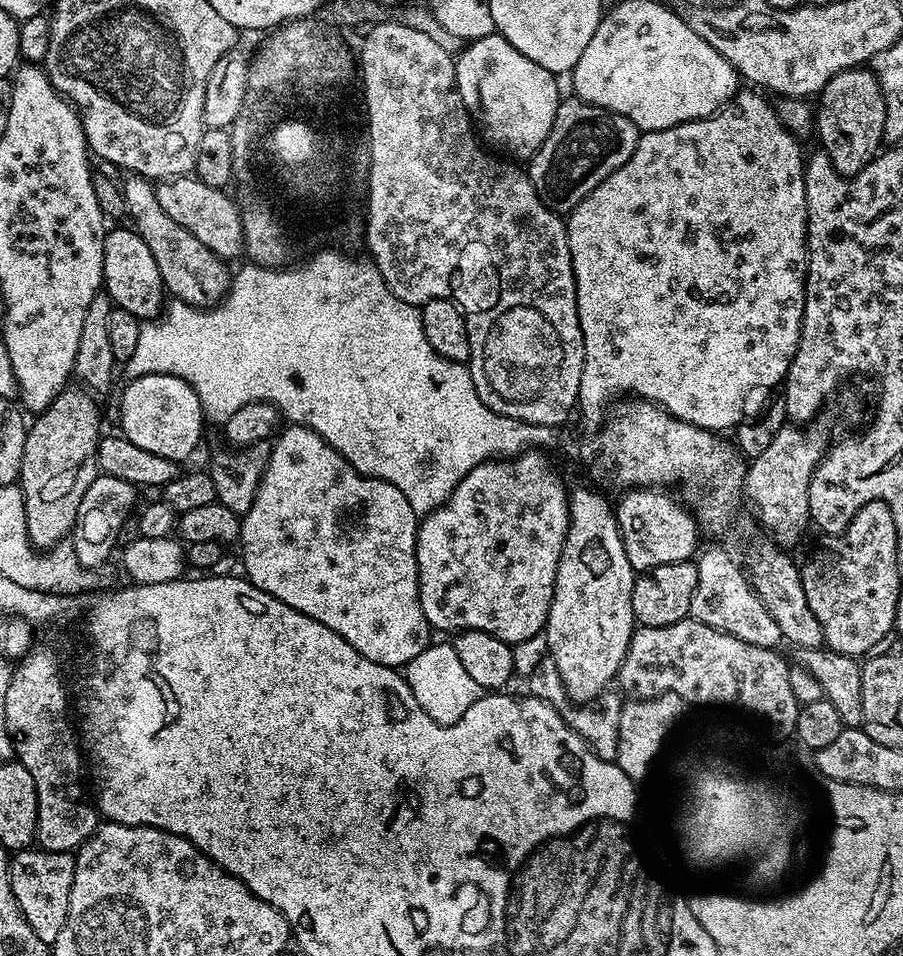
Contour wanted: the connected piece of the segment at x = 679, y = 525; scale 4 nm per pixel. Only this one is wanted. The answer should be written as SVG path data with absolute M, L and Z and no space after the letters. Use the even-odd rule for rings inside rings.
M660 486L633 488L615 501L616 521L633 573L648 572L654 566L692 560L697 555L698 525L695 515L679 499L667 496Z

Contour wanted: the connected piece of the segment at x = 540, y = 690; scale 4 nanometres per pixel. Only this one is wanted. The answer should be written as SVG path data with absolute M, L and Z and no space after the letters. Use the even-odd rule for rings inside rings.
M547 654L541 656L542 658L533 666L528 676L529 695L554 706L567 724L587 741L596 756L602 758L603 761L614 762L617 756L618 725L621 722L621 710L624 705L621 695L615 691L612 693L612 690L605 690L585 705L573 702L566 694L565 687L562 686L561 675L558 673L552 656Z

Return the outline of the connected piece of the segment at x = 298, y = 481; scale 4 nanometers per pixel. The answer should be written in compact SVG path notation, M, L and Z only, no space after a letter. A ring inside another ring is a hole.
M293 424L275 437L270 462L262 474L258 494L254 494L254 506L246 510L240 522L238 549L244 559L243 575L278 602L286 602L286 606L314 618L314 622L330 626L362 658L400 670L430 643L430 625L420 605L417 527L416 511L398 486L363 476L314 430Z

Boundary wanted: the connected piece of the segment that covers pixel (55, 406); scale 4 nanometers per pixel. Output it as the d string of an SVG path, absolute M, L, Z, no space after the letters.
M83 386L72 387L65 387L52 405L39 413L33 424L31 421L27 425L26 450L22 450L18 483L24 492L28 538L37 550L53 548L75 529L82 494L90 490L90 482L94 482L98 474L96 448L102 431L97 397Z

